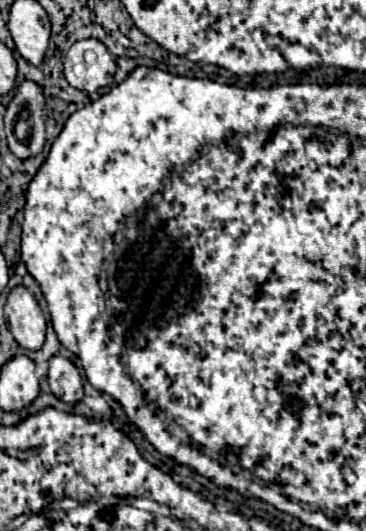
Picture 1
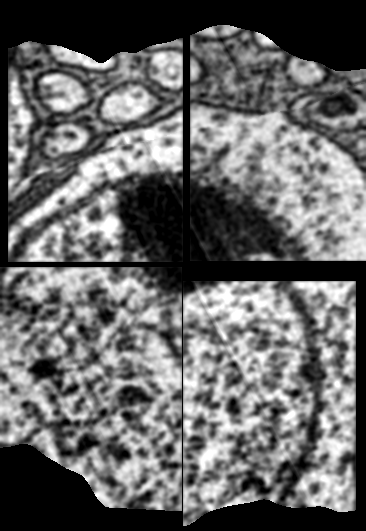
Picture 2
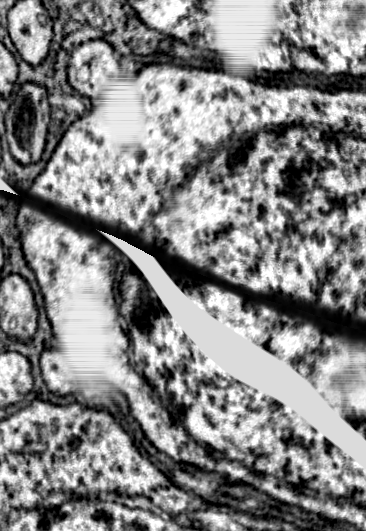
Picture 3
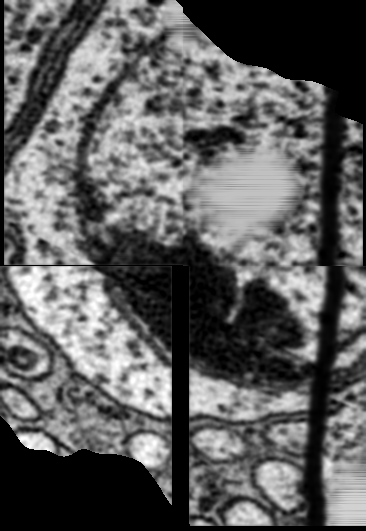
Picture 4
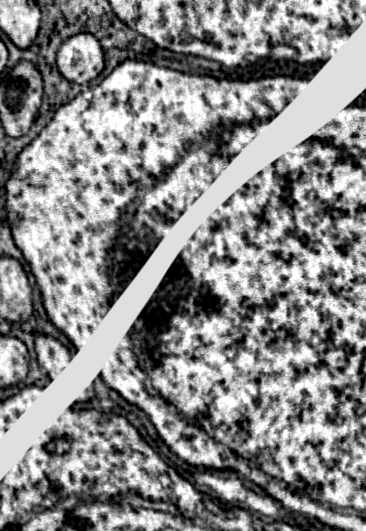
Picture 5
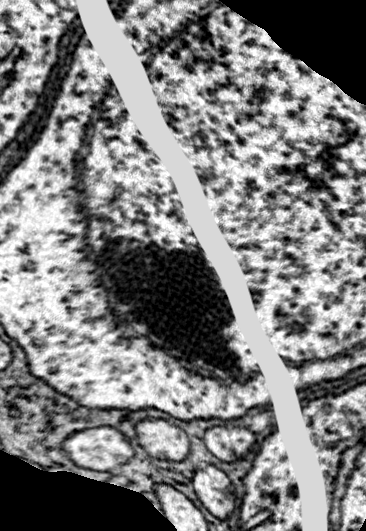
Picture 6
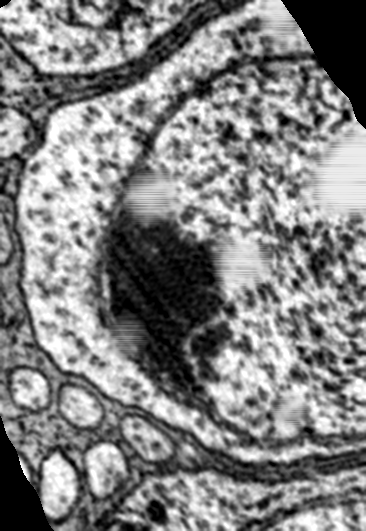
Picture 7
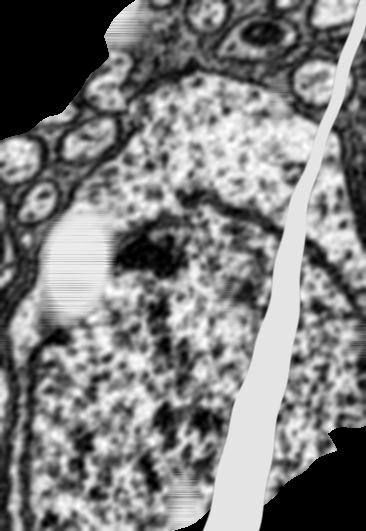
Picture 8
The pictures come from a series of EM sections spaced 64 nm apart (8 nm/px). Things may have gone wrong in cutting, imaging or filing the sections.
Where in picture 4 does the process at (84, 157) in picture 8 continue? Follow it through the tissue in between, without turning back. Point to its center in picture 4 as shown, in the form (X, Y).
(223, 445)

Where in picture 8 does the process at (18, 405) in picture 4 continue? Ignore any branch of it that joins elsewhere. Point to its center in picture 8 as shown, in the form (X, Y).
(210, 16)

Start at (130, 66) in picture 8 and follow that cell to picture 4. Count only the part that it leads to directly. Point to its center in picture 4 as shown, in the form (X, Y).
(149, 450)

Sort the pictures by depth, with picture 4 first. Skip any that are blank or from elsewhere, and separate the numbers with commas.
4, 7, 6, 2, 1, 3, 5, 8

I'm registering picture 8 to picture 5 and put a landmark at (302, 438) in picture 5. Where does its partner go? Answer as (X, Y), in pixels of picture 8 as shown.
(69, 444)

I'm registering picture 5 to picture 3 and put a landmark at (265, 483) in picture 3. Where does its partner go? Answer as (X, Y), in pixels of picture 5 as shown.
(275, 493)

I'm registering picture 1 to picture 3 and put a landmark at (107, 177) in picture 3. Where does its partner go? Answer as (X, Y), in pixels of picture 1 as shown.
(109, 159)

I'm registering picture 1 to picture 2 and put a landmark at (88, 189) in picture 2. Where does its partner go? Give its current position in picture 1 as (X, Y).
(120, 381)

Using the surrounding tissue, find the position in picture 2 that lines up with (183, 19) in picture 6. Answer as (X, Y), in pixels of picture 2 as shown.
(296, 491)

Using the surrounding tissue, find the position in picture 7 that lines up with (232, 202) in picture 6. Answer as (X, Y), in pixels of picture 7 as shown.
(251, 222)

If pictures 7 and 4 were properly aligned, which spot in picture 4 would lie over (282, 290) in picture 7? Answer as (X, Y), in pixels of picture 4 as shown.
(285, 219)

